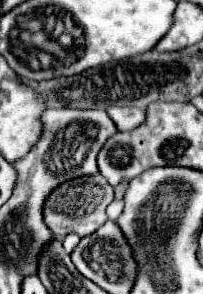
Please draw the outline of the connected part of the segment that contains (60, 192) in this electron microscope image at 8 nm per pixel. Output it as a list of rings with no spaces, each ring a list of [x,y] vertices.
[[[92,174],[92,176],[80,176],[80,178],[66,180],[46,196],[46,202],[42,206],[44,224],[58,238],[64,238],[70,232],[84,238],[92,232],[96,232],[106,222],[106,206],[112,200],[114,200],[114,190],[102,174]]]

